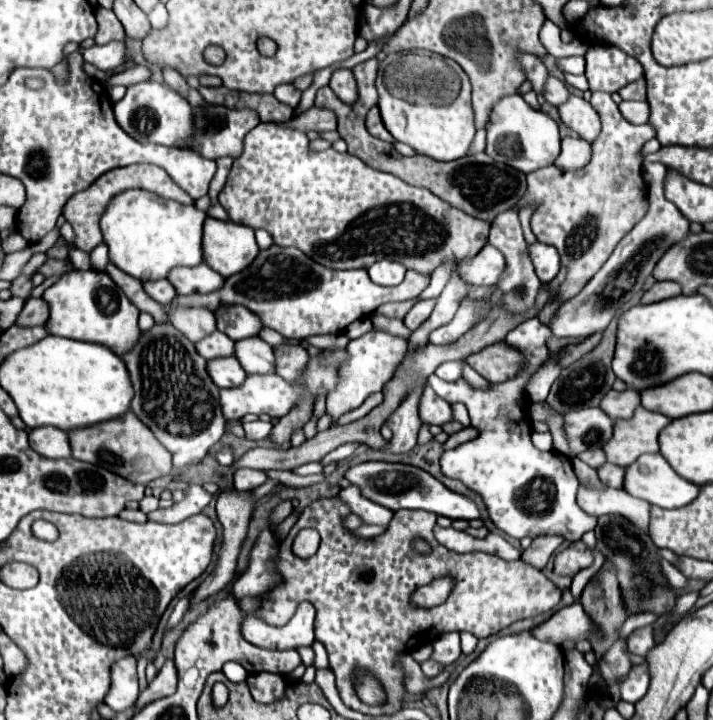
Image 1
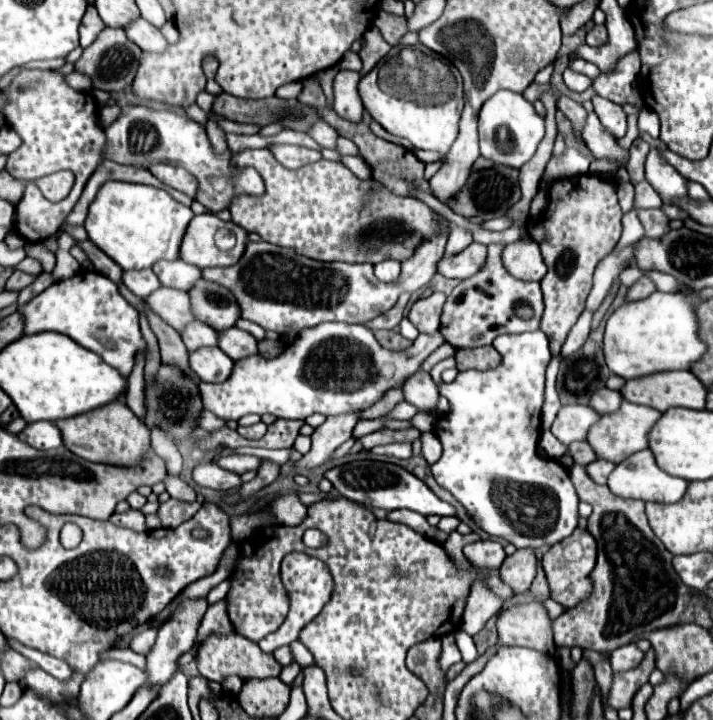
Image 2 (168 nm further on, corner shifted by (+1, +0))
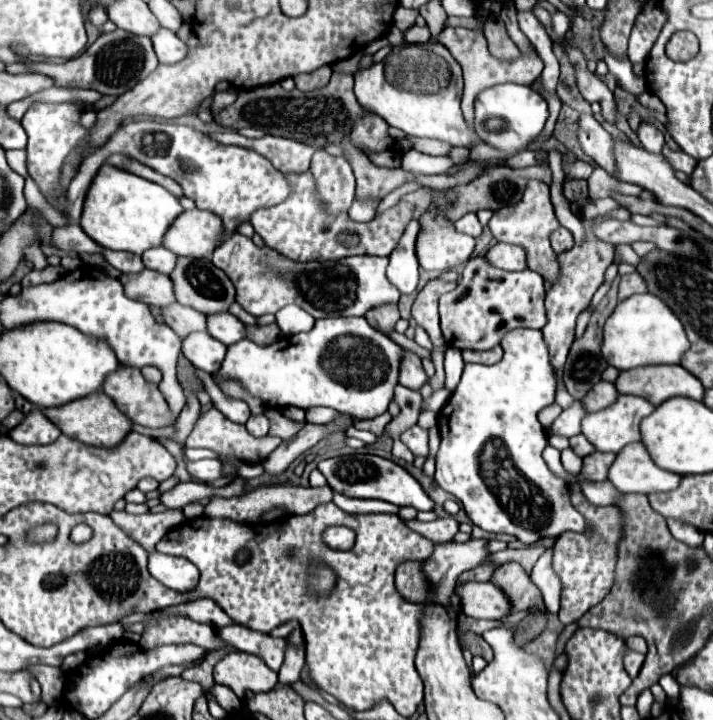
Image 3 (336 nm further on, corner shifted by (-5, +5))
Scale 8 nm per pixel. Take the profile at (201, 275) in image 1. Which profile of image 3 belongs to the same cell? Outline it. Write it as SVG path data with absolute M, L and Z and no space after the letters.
M151 247L141 255L141 259L147 269L153 269L153 271L159 271L165 275L171 273L171 269L175 267L175 261L177 261L175 253L171 253L165 247Z

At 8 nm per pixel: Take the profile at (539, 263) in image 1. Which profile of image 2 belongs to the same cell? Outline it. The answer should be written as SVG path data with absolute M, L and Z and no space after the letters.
M533 238L507 244L503 262L505 268L521 280L541 280L547 274L547 264L541 256L539 244Z

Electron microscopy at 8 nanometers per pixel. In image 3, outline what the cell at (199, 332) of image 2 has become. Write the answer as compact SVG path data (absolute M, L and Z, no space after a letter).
M171 303L171 305L161 307L161 313L163 313L163 321L179 337L185 337L187 333L193 333L193 331L205 331L207 329L205 315L195 311L195 309L191 309L191 307L183 307L179 303Z

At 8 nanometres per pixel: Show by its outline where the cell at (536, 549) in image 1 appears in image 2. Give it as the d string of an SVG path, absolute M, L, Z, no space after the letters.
M521 548L513 556L507 556L501 564L501 578L505 578L505 584L513 586L517 594L529 590L531 582L537 576L537 558L533 548Z

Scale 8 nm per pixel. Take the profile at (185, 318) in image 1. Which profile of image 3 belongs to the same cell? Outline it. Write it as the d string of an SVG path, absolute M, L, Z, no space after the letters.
M143 269L143 273L123 273L119 275L119 281L127 293L127 297L147 303L147 305L169 305L175 301L173 285L169 275L163 275L159 271Z

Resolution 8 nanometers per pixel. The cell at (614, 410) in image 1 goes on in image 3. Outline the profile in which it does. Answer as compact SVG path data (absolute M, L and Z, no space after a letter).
M599 381L597 385L593 385L593 389L581 399L583 407L587 413L593 413L593 411L599 411L599 409L605 409L609 407L611 403L615 403L615 399L619 397L617 389L613 383L609 381Z

